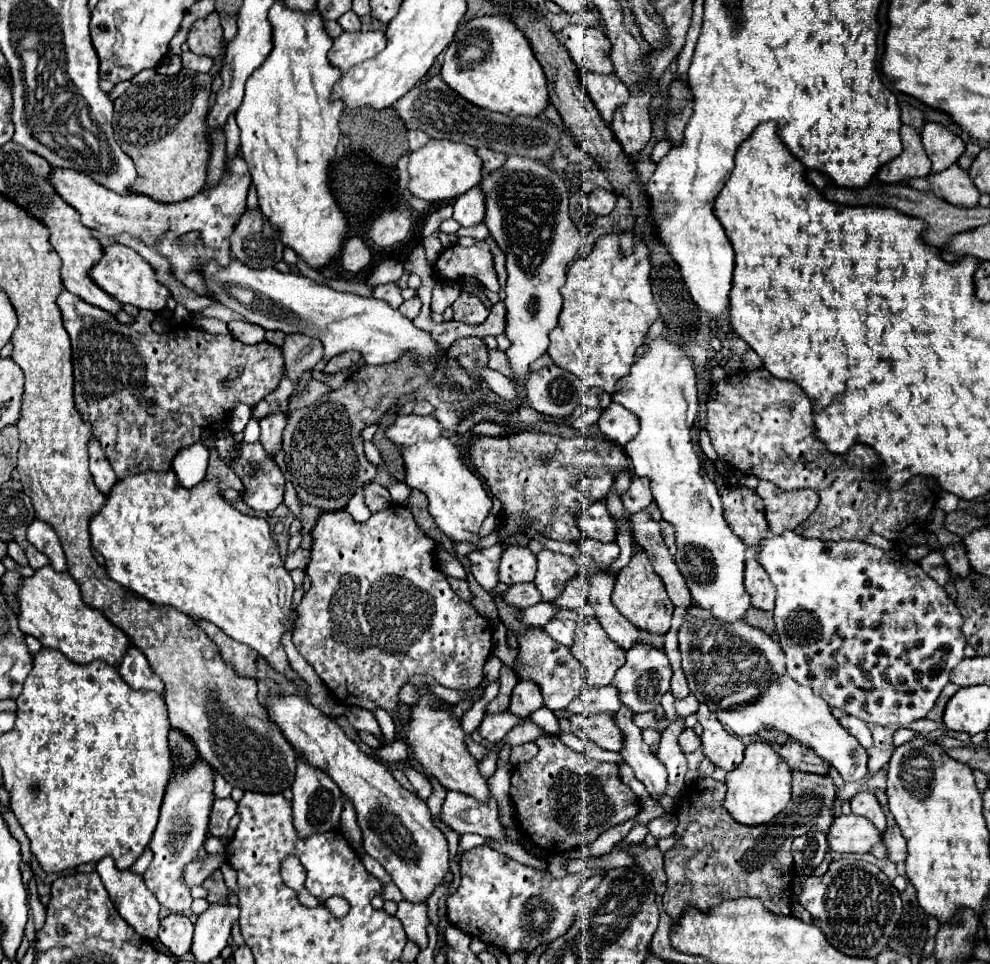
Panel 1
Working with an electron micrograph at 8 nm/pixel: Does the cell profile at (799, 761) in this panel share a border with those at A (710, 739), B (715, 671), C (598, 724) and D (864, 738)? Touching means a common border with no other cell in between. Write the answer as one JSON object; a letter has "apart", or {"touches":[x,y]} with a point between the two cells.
{"A":"apart","B":{"touches":[812,749]},"C":"apart","D":"apart"}

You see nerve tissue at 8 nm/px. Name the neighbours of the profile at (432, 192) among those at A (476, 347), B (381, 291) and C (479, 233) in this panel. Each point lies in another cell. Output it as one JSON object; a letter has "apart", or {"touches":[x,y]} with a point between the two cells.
{"A":"apart","B":"apart","C":"apart"}

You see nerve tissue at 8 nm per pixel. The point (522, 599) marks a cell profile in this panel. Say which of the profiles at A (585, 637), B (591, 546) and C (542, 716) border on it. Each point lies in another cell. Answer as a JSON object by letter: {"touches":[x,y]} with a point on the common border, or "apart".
{"A":"apart","B":"apart","C":"apart"}

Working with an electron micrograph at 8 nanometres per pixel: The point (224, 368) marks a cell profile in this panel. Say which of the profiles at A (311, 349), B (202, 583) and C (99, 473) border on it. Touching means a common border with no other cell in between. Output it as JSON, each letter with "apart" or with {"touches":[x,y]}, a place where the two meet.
{"A":{"touches":[283,360]},"B":{"touches":[142,472]},"C":{"touches":[105,457]}}

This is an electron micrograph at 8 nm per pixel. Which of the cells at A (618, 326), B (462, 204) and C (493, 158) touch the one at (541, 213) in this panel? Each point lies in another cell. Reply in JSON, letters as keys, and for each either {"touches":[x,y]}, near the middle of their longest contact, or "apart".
{"A":{"touches":[561,305]},"B":{"touches":[483,202]},"C":{"touches":[496,168]}}

